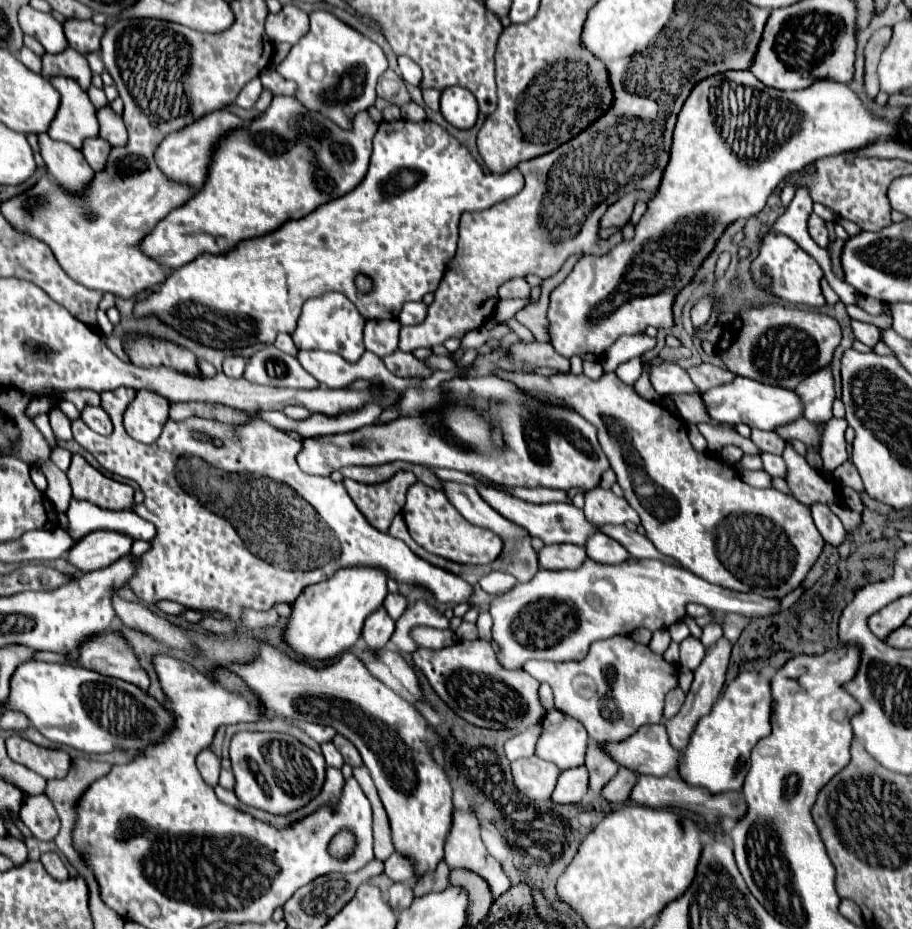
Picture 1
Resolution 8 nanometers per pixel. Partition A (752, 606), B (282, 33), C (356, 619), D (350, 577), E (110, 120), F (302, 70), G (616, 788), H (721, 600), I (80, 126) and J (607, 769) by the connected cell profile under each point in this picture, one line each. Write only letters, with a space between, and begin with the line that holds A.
A H
B
C D
E
F
G
I
J

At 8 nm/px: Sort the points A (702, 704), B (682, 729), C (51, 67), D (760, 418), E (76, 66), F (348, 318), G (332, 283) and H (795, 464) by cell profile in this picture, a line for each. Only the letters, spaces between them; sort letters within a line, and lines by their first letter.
A B
C E
D
F
G
H

